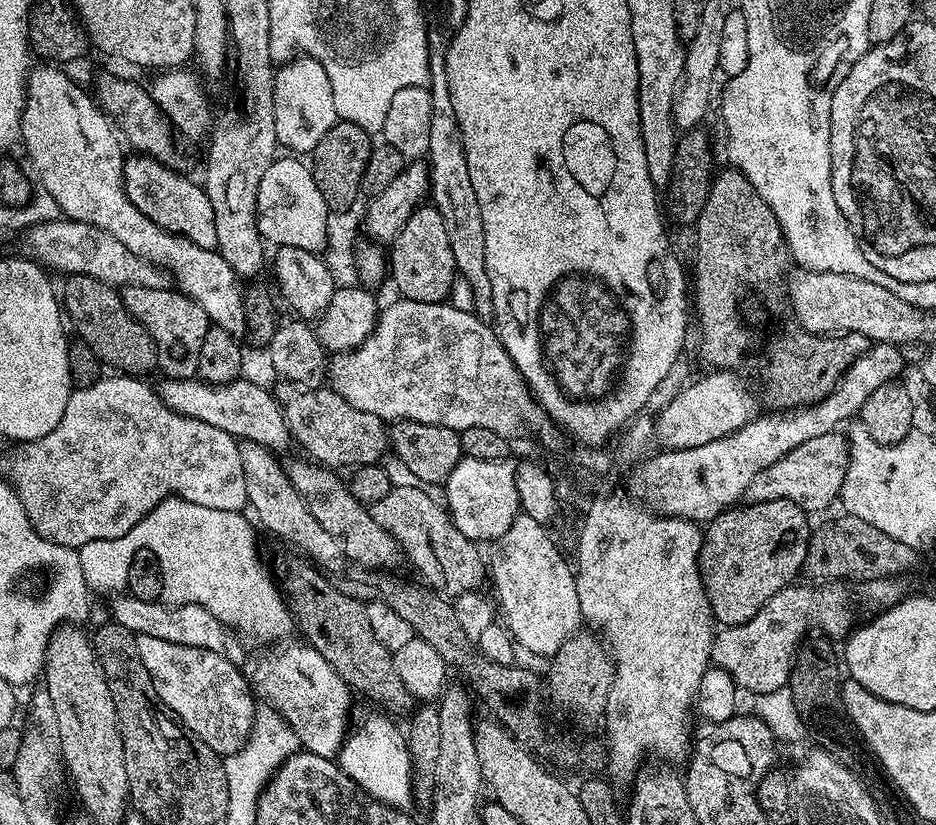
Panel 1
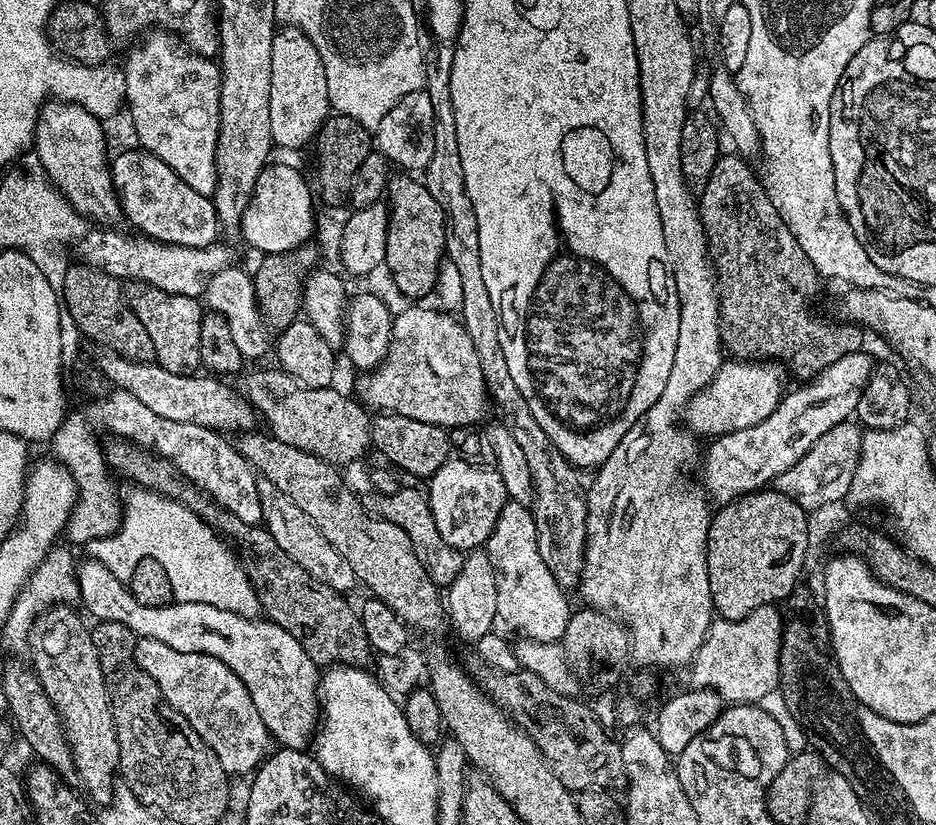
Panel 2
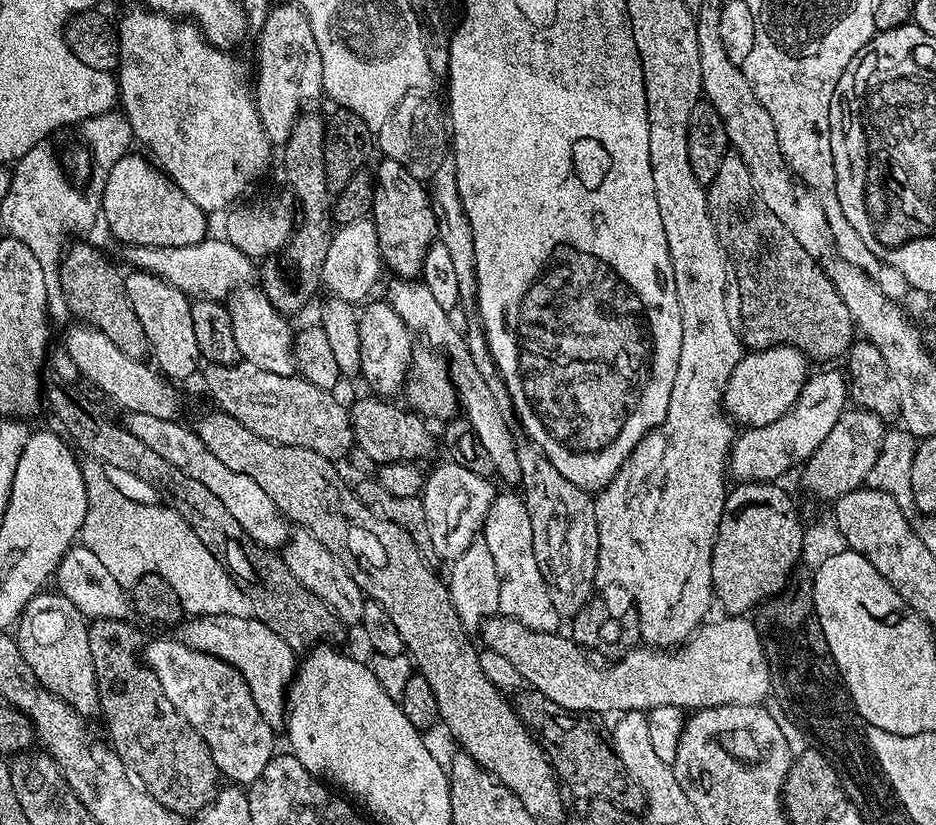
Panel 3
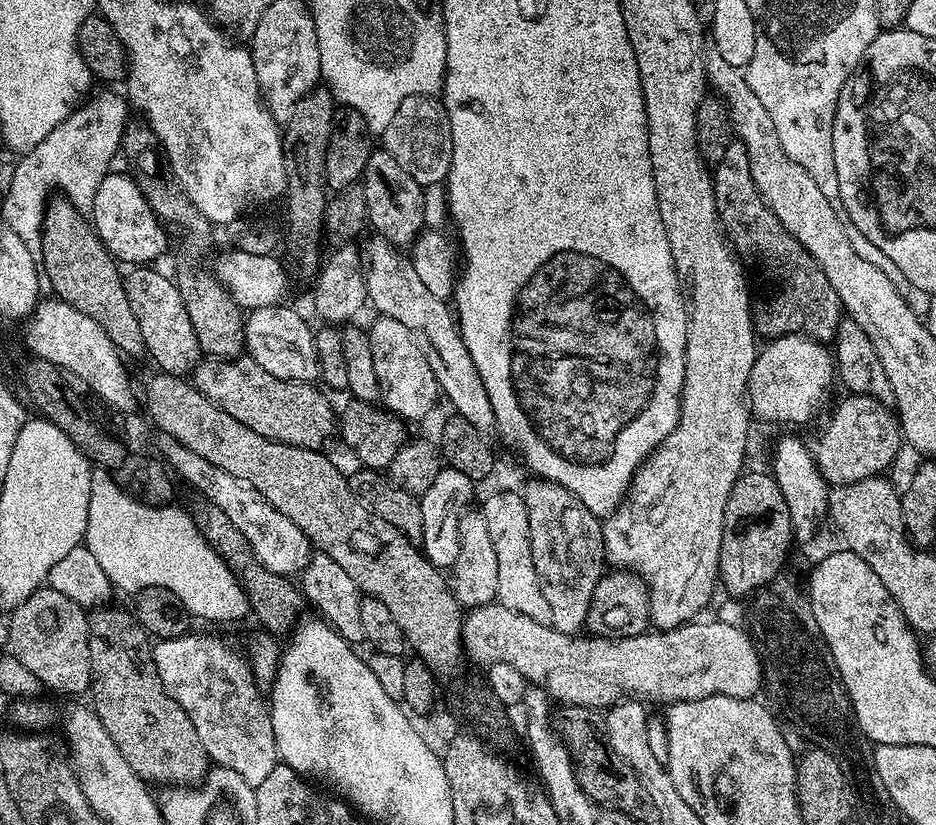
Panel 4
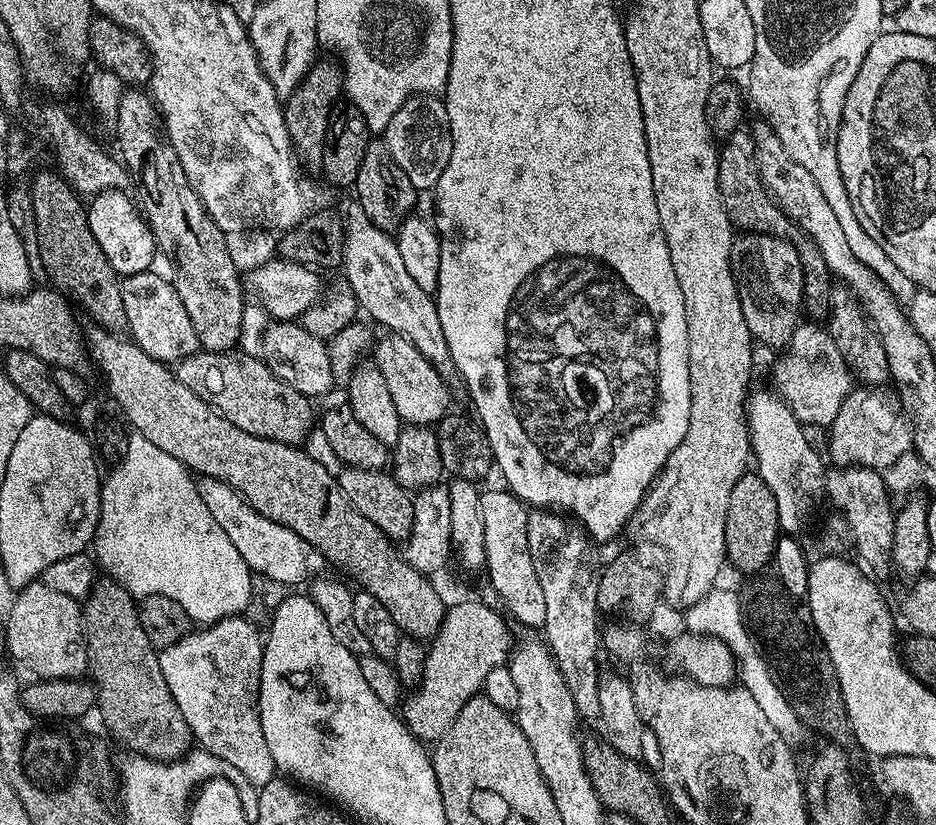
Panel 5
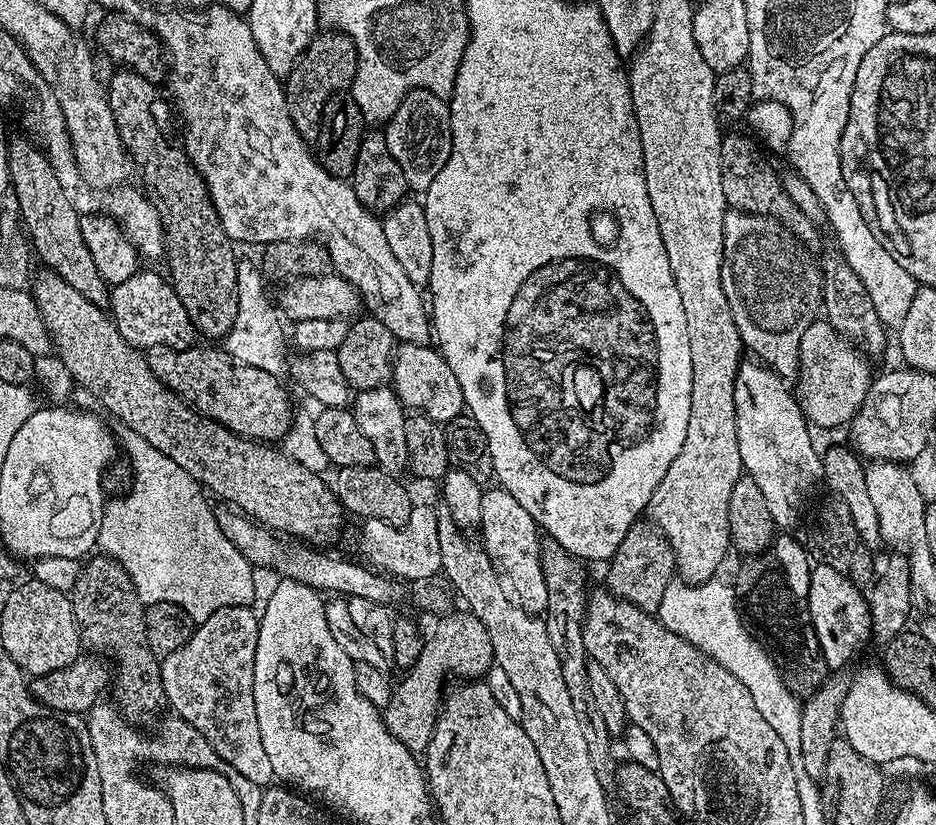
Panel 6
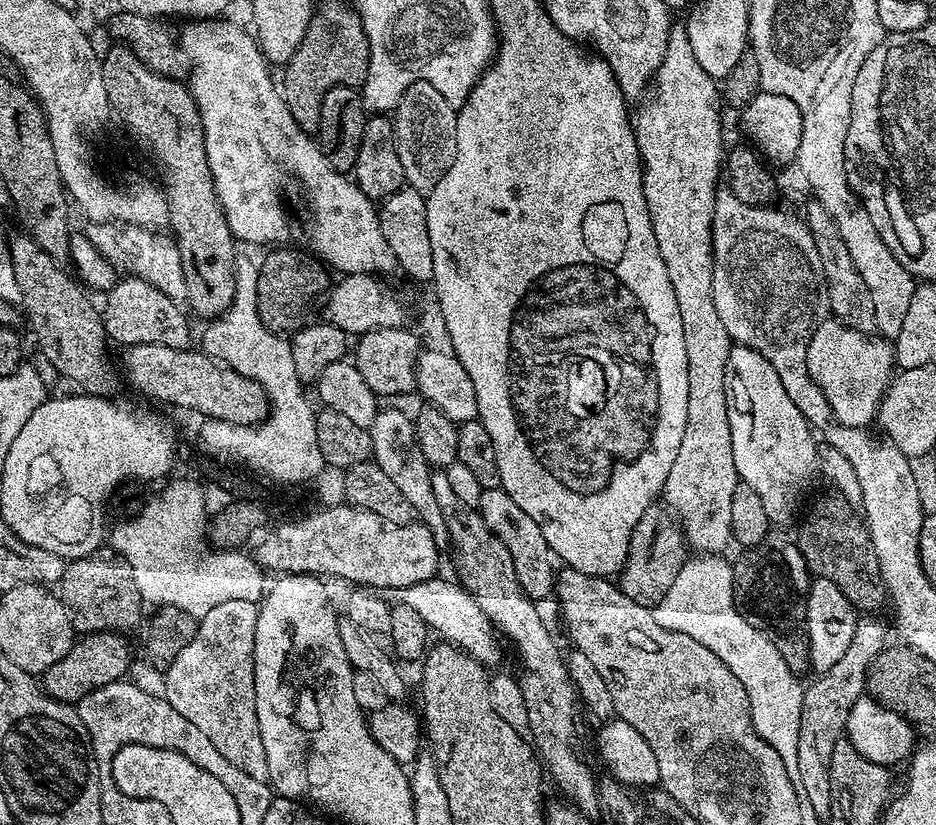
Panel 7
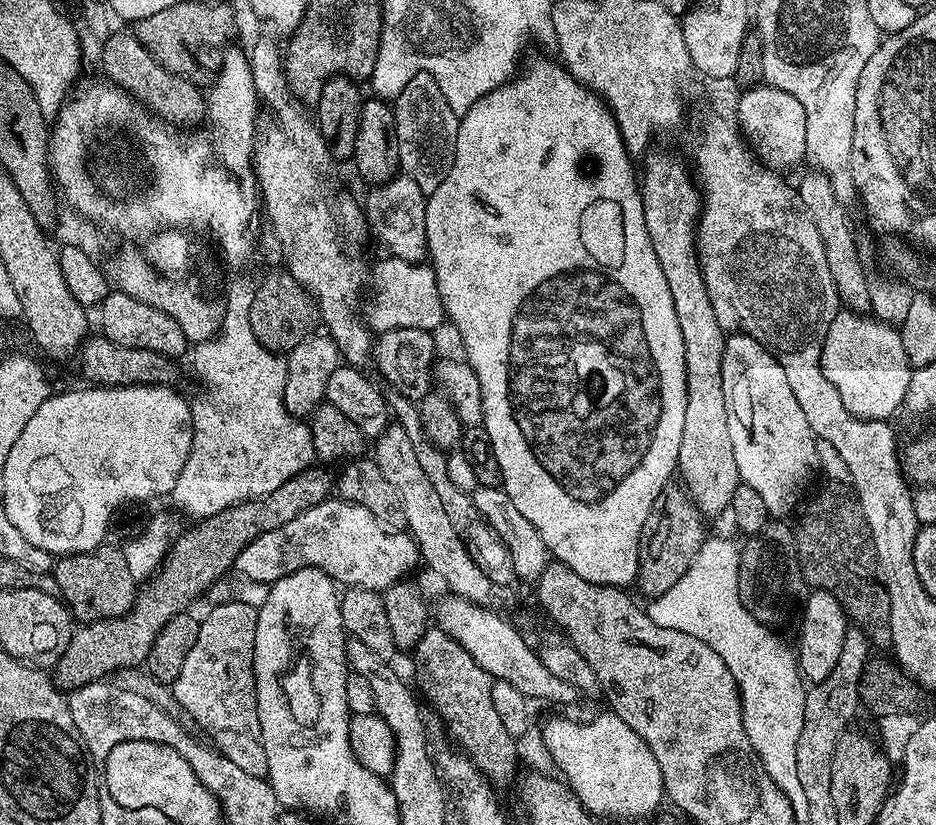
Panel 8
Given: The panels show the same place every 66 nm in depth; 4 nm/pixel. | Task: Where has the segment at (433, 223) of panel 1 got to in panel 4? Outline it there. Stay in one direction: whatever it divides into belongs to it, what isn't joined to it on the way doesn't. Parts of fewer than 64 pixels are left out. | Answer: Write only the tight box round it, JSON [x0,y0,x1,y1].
[362,150,425,249]

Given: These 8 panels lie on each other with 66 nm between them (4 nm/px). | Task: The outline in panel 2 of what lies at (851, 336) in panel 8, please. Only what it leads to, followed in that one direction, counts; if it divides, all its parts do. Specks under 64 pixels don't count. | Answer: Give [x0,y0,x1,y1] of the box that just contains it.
[686,359,786,438]

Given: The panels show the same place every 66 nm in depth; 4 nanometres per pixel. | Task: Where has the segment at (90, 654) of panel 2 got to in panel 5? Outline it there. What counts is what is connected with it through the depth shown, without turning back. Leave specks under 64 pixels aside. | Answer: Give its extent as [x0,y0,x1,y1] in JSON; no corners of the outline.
[4,582,88,680]

